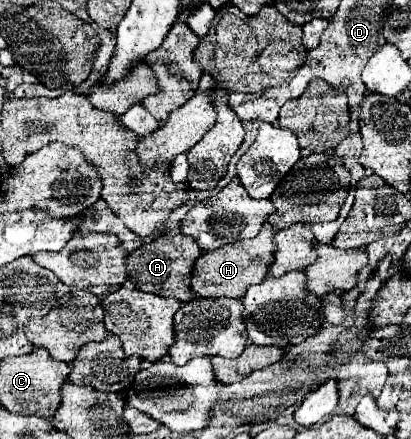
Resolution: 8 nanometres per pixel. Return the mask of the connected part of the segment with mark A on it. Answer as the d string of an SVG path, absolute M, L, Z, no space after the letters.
M163 234L161 238L143 244L127 258L127 270L129 278L137 284L139 290L163 296L163 298L175 298L179 302L189 302L195 298L195 292L191 290L191 272L195 260L203 254L203 250L197 246L197 242L191 236L185 234Z

